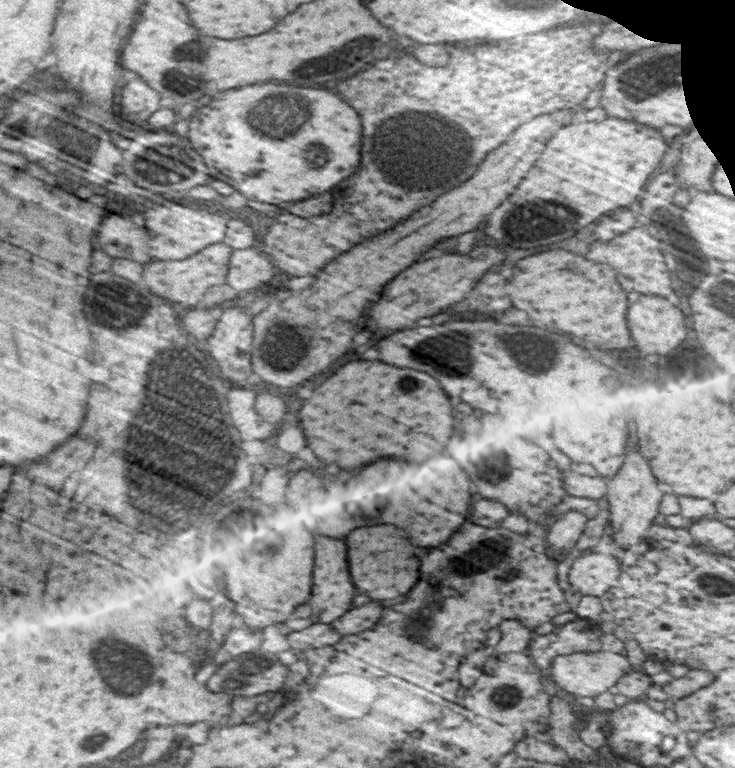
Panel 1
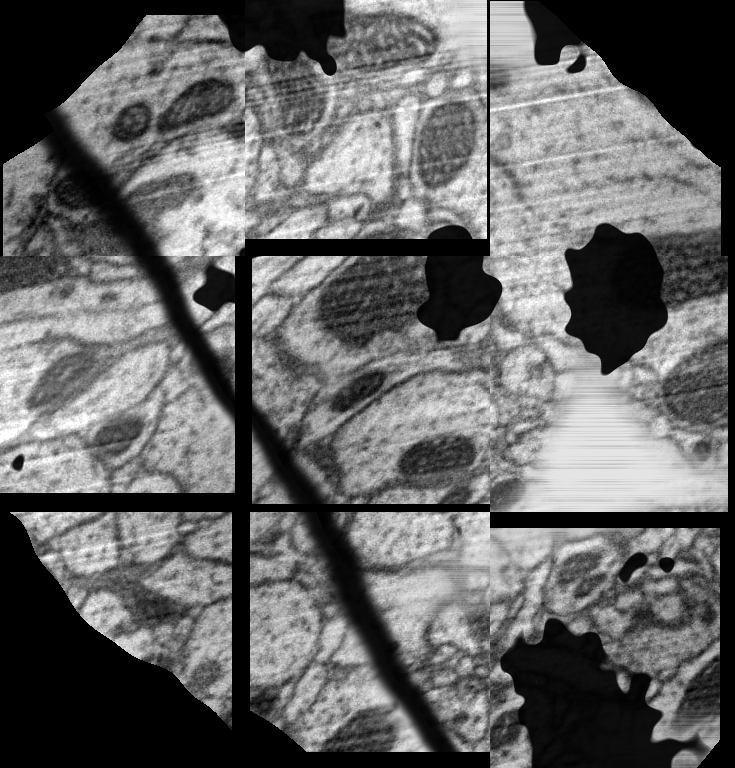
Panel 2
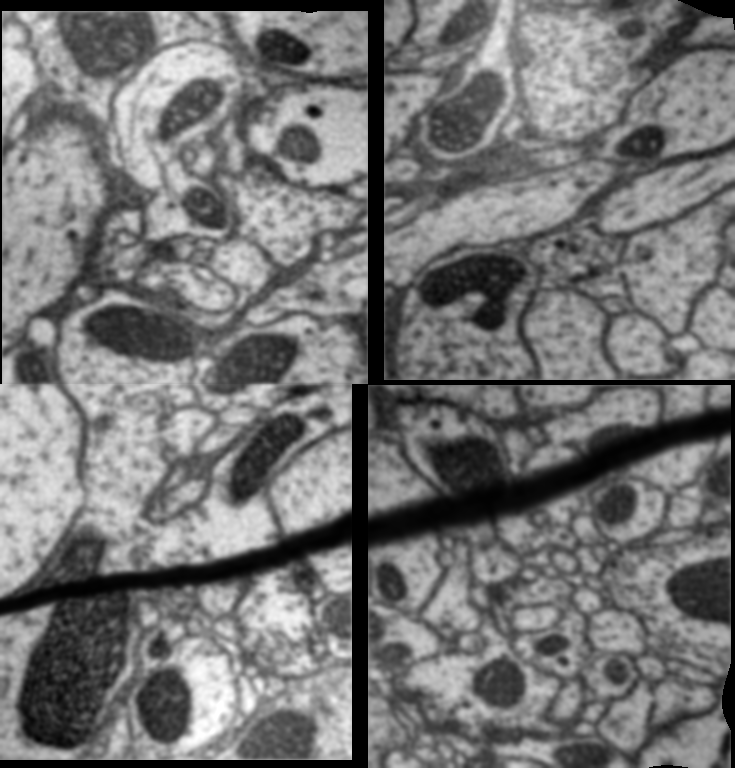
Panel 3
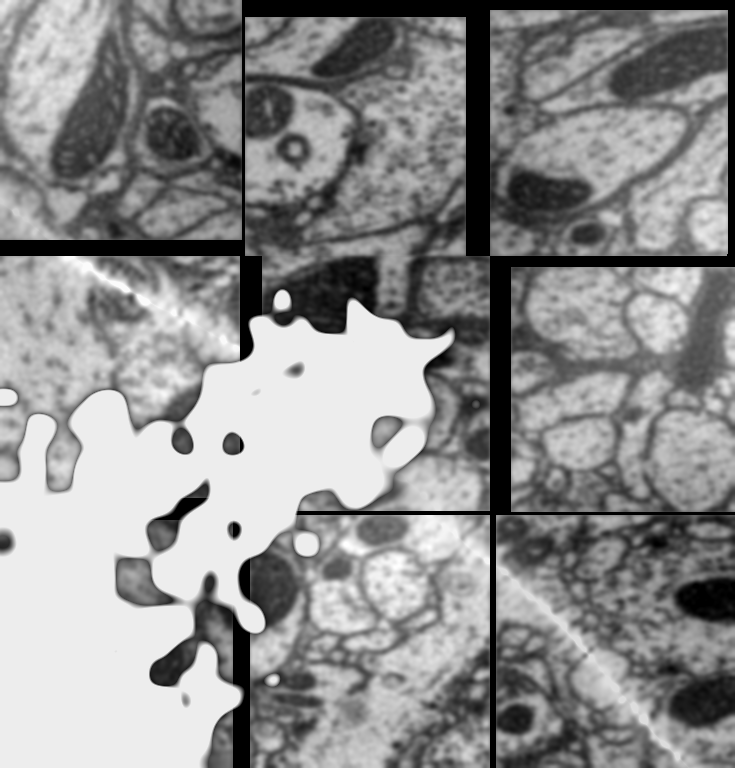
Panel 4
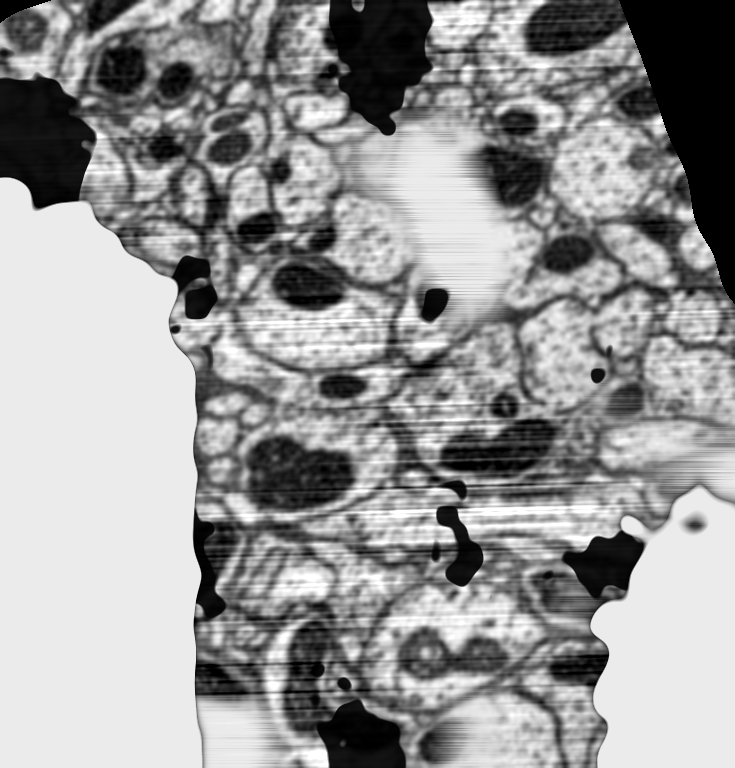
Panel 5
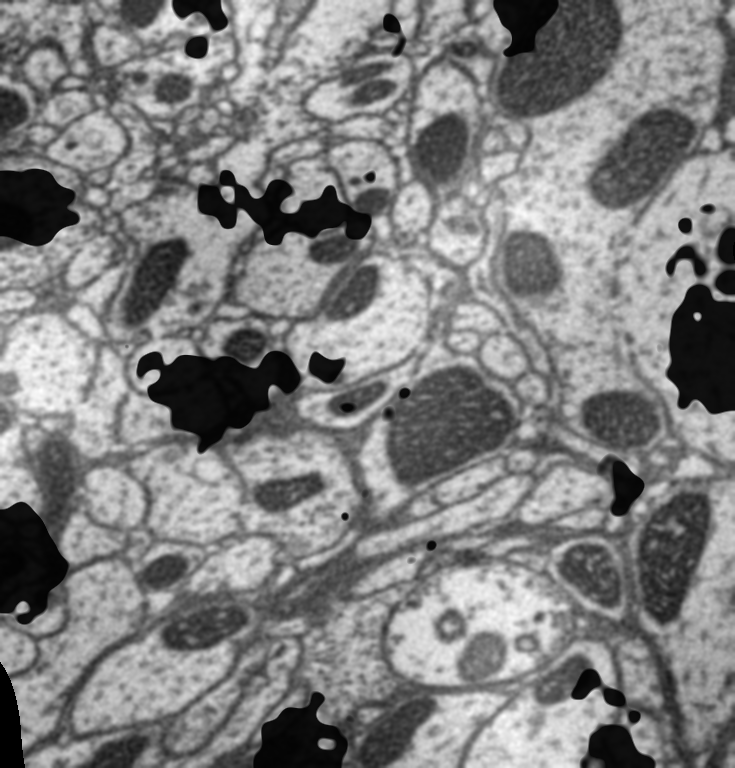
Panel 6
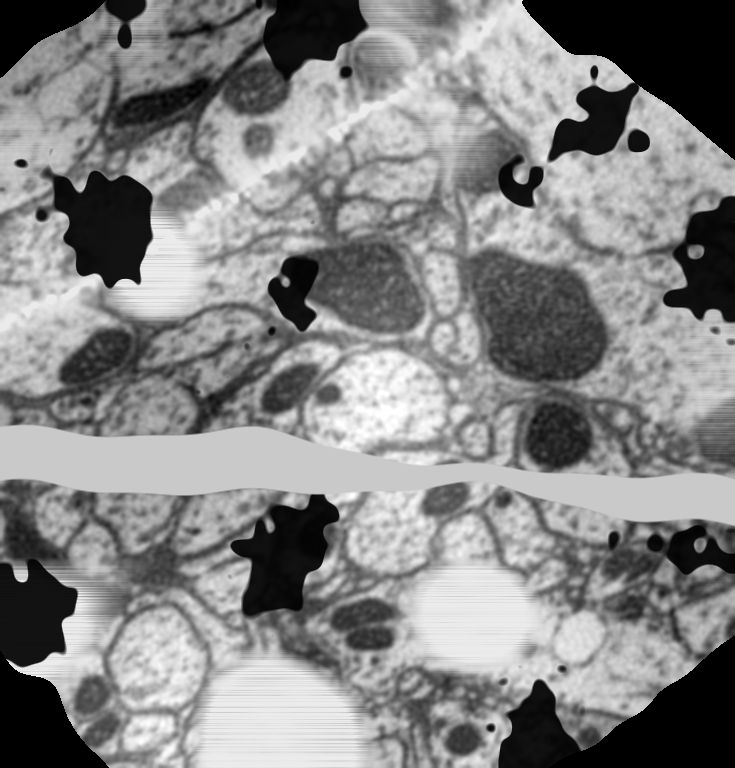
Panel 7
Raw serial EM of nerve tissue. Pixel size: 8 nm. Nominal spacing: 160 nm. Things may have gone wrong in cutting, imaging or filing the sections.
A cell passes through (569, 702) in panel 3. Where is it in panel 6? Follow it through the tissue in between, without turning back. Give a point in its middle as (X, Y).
(94, 141)

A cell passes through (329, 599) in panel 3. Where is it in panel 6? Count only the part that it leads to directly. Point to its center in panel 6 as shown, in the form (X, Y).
(374, 83)

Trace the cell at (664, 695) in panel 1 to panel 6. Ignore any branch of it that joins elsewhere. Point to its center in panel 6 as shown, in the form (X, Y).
(43, 66)

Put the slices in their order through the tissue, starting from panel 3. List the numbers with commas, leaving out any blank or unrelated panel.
3, 5, 2, 6, 4, 7, 1

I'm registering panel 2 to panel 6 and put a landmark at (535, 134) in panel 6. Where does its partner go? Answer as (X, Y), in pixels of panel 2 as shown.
(653, 368)

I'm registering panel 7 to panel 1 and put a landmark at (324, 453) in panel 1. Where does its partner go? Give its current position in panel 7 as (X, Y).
(426, 408)

